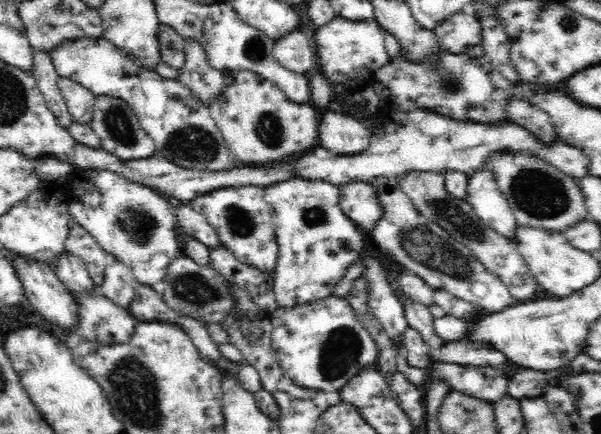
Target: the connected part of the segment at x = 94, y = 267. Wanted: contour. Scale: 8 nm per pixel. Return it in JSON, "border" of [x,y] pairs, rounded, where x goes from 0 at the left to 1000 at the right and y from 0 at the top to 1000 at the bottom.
{"border":[[[115,498],[116,535],[108,560],[108,578],[135,592],[143,606],[151,645],[165,659],[173,641],[173,622],[191,601],[191,590],[173,578],[151,539]]]}

